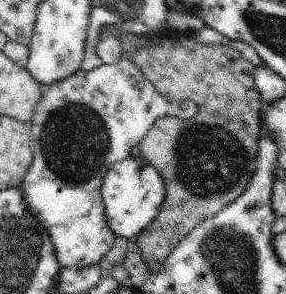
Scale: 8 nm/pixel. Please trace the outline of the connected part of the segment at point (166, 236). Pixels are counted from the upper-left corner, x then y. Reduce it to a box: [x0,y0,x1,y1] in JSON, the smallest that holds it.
[120,27,262,273]

